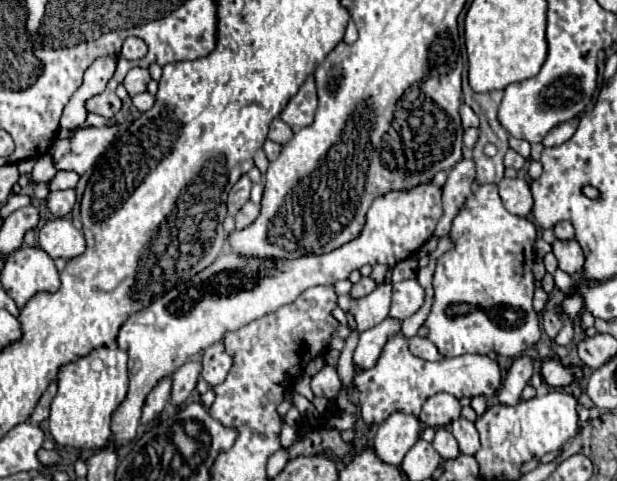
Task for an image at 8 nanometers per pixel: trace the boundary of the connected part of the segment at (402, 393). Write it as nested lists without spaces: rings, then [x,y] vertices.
[[[402,333],[386,343],[378,363],[372,369],[354,367],[354,385],[360,393],[362,419],[368,425],[380,425],[386,415],[390,415],[390,411],[410,411],[418,415],[422,403],[440,391],[450,393],[456,399],[472,399],[476,395],[492,397],[500,389],[500,381],[502,373],[498,363],[486,355],[462,355],[456,359],[444,357],[440,361],[424,361],[410,353],[408,339]]]

